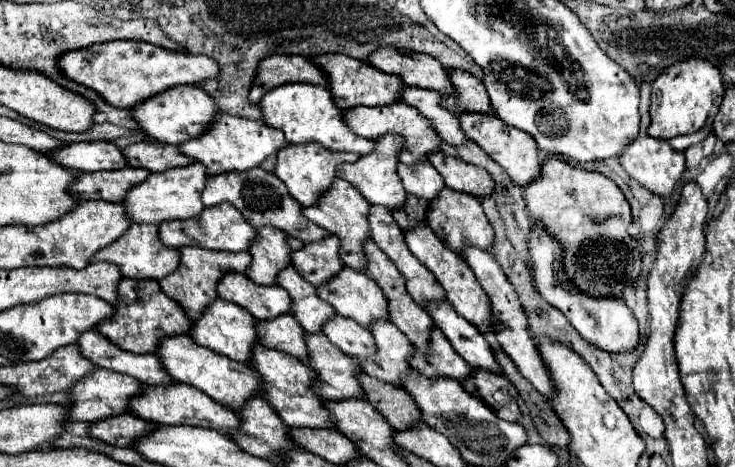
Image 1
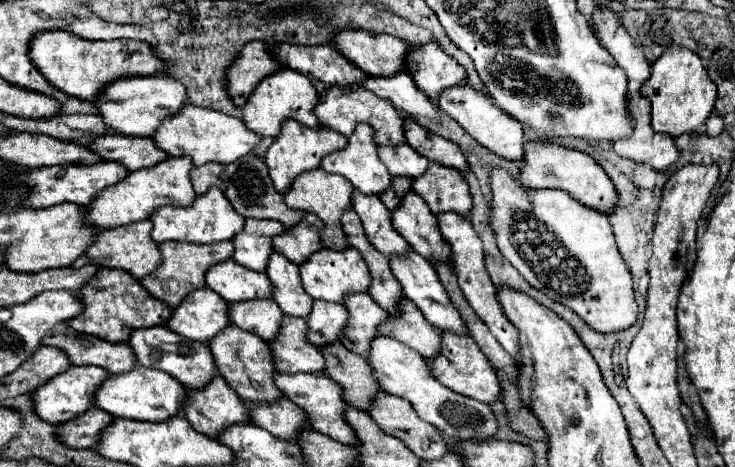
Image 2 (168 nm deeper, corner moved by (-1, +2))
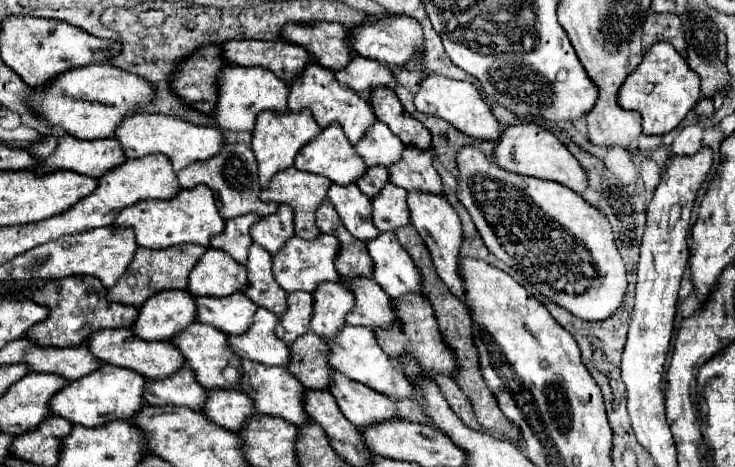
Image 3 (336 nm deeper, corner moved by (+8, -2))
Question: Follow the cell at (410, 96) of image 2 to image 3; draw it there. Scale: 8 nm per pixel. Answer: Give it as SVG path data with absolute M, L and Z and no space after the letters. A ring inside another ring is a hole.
M358 53L352 55L350 63L342 71L336 71L336 81L352 91L370 91L370 87L378 87L378 85L396 89L394 75L390 75L390 69Z

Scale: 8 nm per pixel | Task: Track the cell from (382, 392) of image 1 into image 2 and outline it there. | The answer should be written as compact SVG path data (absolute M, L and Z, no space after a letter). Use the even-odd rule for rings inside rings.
M335 343L335 347L323 347L321 351L327 355L327 377L335 379L347 391L347 401L353 407L369 411L375 397L383 391L371 365L347 351L341 343Z

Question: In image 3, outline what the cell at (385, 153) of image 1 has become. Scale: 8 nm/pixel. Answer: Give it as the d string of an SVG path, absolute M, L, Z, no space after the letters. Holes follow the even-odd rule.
M330 123L328 127L324 127L318 137L314 137L312 141L308 141L302 147L300 153L294 159L294 167L298 167L300 171L324 175L336 185L350 185L358 179L358 175L362 175L366 171L366 165L364 165L362 157L356 155L350 141L342 135L342 129L338 127L338 123Z

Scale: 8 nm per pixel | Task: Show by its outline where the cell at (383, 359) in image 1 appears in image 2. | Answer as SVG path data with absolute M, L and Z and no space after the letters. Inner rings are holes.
M351 295L345 303L351 323L347 323L347 335L343 335L343 345L361 357L369 357L371 343L375 335L379 337L379 325L387 321L387 311L383 311L369 295Z

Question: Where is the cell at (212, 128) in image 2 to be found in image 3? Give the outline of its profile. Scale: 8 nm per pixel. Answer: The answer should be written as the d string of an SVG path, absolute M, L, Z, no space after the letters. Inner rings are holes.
M134 113L122 119L122 123L114 131L114 139L120 141L120 147L128 159L138 159L150 153L162 153L170 159L170 163L174 165L174 171L180 171L194 161L204 161L214 157L224 145L222 133L214 127L192 125L178 117L150 115L150 113Z

